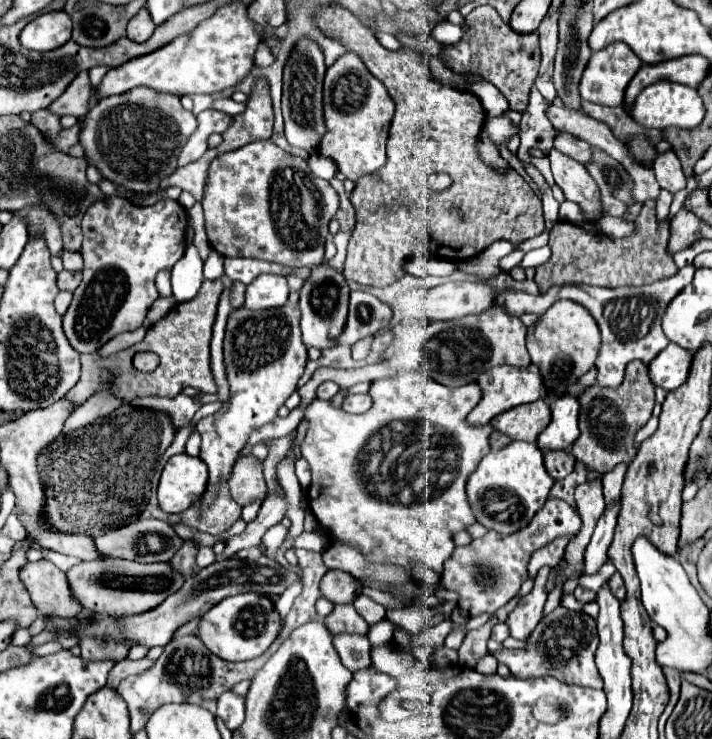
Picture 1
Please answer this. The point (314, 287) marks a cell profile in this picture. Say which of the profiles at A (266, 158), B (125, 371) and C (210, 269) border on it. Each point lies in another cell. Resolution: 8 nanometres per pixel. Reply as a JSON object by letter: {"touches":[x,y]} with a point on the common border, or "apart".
{"A":{"touches":[316,266]},"B":"apart","C":"apart"}

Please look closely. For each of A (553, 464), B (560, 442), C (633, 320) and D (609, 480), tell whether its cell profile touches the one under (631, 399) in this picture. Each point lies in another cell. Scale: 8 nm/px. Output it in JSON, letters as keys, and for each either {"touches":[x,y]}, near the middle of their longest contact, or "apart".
{"A":{"touches":[572,454]},"B":{"touches":[578,421]},"C":{"touches":[623,377]},"D":{"touches":[616,466]}}

